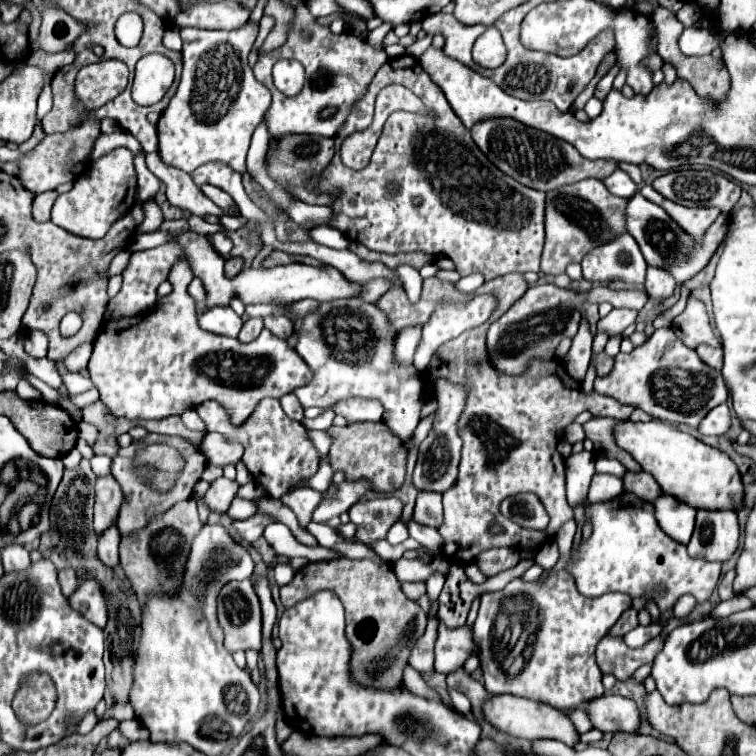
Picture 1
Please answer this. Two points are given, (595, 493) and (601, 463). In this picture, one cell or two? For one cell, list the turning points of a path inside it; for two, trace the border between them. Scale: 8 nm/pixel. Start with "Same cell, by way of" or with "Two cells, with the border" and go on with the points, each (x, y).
Two cells, with the border (596, 473), (613, 474), (614, 476), (618, 476), (618, 478), (622, 479)

